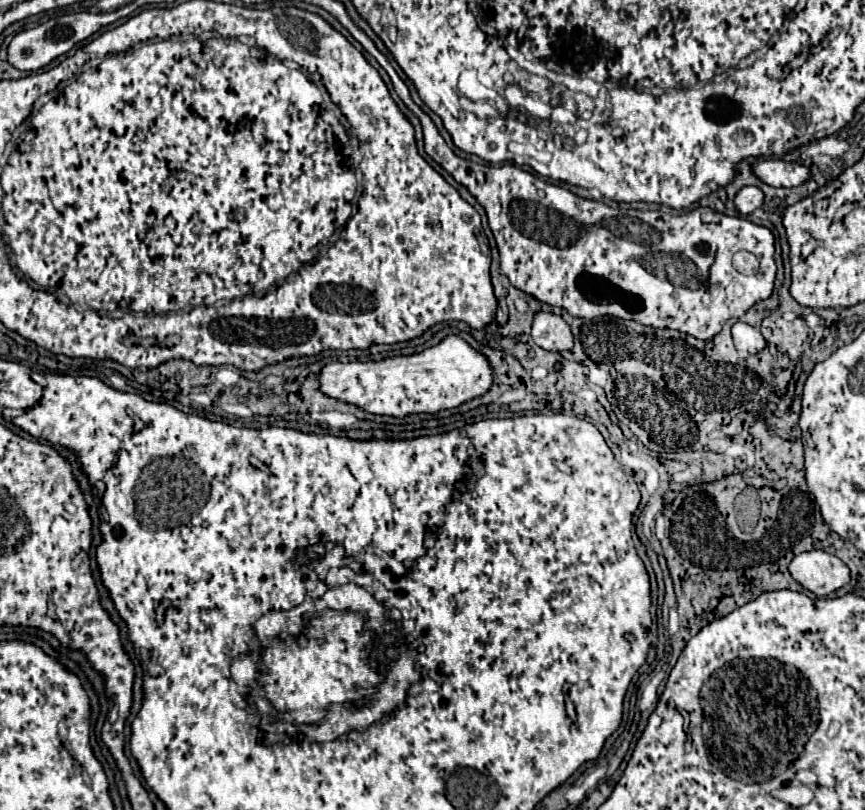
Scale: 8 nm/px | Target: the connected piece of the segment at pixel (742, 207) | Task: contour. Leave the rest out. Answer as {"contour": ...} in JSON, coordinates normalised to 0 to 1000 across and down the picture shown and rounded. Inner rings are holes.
{"contour":[[[861,230],[861,232],[857,232],[854,240],[852,240],[852,244],[850,244],[850,254],[852,254],[852,259],[859,267],[864,267],[871,259],[880,257],[880,252],[882,252],[882,237],[875,230]]]}

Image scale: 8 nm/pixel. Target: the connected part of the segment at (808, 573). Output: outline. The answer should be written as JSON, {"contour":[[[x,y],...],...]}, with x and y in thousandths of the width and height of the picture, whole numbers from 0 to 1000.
{"contour":[[[951,679],[928,681],[912,696],[914,711],[942,736],[956,736],[982,719],[982,701]]]}

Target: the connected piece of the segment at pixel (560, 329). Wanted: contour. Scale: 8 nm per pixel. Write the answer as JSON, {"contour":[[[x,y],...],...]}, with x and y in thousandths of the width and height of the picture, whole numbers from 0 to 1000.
{"contour":[[[623,385],[616,395],[616,420],[635,435],[653,435],[662,430],[662,412],[658,400],[637,385]]]}

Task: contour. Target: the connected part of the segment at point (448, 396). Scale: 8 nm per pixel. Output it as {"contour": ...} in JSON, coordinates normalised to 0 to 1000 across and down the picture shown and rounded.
{"contour":[[[517,415],[505,427],[477,440],[454,440],[440,447],[383,447],[369,462],[371,481],[390,494],[417,501],[429,511],[471,514],[475,509],[503,511],[558,489],[570,462],[563,442],[531,415]]]}

